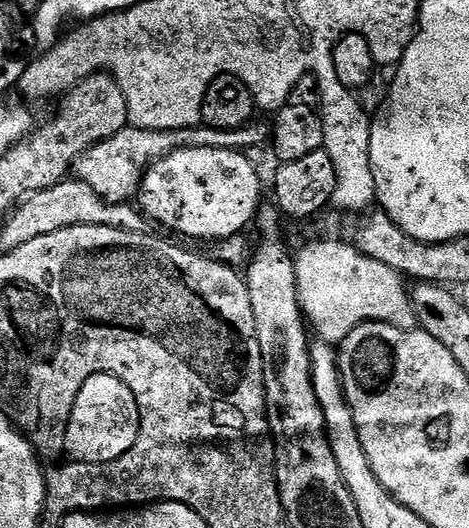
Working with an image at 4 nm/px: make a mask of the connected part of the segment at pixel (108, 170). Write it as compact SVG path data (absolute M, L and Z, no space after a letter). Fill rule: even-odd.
M252 122L237 130L217 130L200 126L198 128L182 128L181 130L141 130L140 128L122 128L113 138L105 138L105 142L97 142L78 156L73 165L74 179L85 182L97 195L105 198L110 204L125 204L134 201L143 184L143 175L156 162L173 154L179 148L234 148L251 150L266 145L269 140L268 125Z

